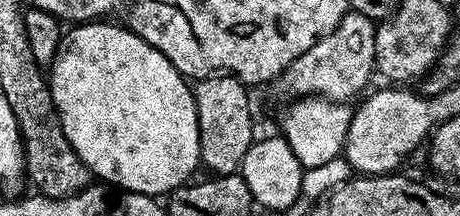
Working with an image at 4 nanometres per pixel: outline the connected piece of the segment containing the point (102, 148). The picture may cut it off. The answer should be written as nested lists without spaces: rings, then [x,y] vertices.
[[[110,21],[79,23],[71,26],[63,34],[58,51],[48,67],[48,82],[54,108],[58,110],[58,120],[64,129],[64,137],[68,137],[72,149],[76,149],[80,161],[84,161],[84,165],[89,169],[91,176],[98,178],[99,175],[103,179],[99,179],[103,184],[113,185],[115,188],[124,191],[135,191],[141,195],[162,197],[183,186],[193,176],[190,174],[196,169],[199,170],[200,167],[200,133],[198,132],[198,114],[194,104],[194,92],[191,84],[170,64],[168,57],[164,57],[164,53],[160,53],[155,47],[148,45],[129,27],[125,25],[117,27],[114,23],[106,22]]]

